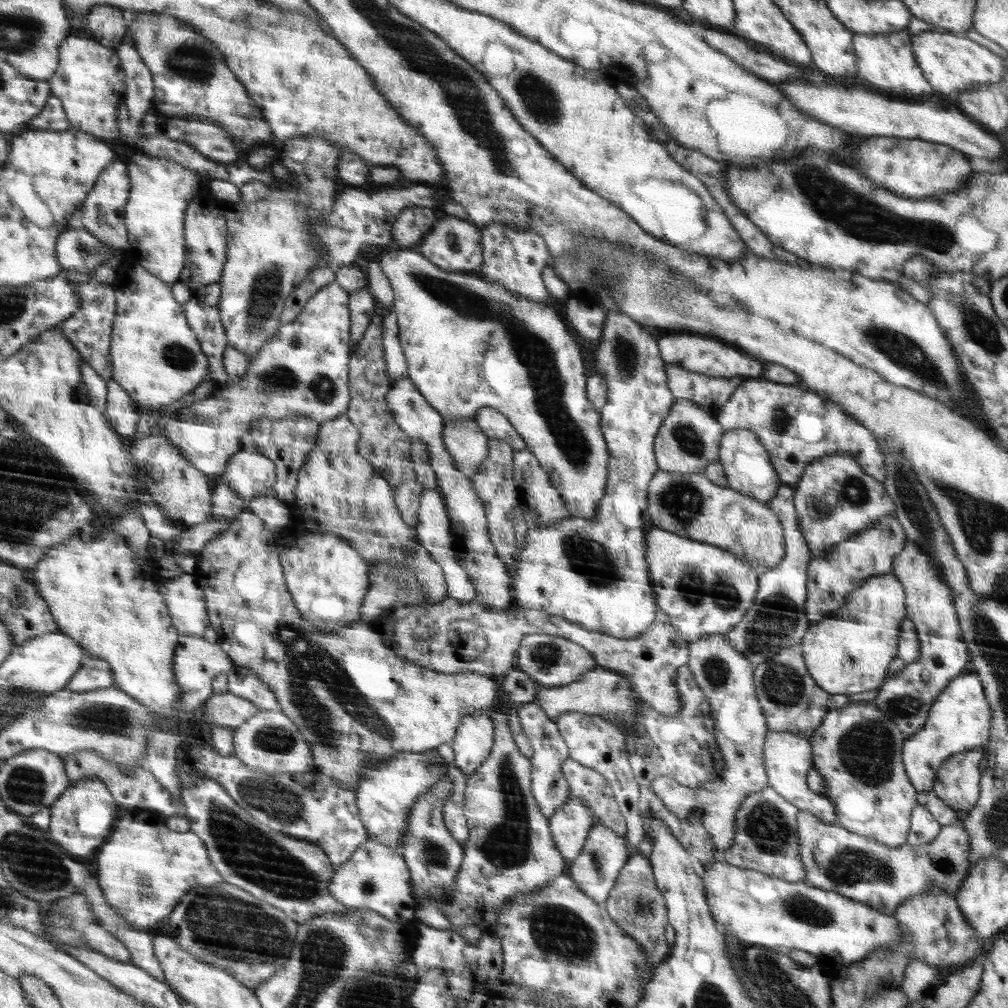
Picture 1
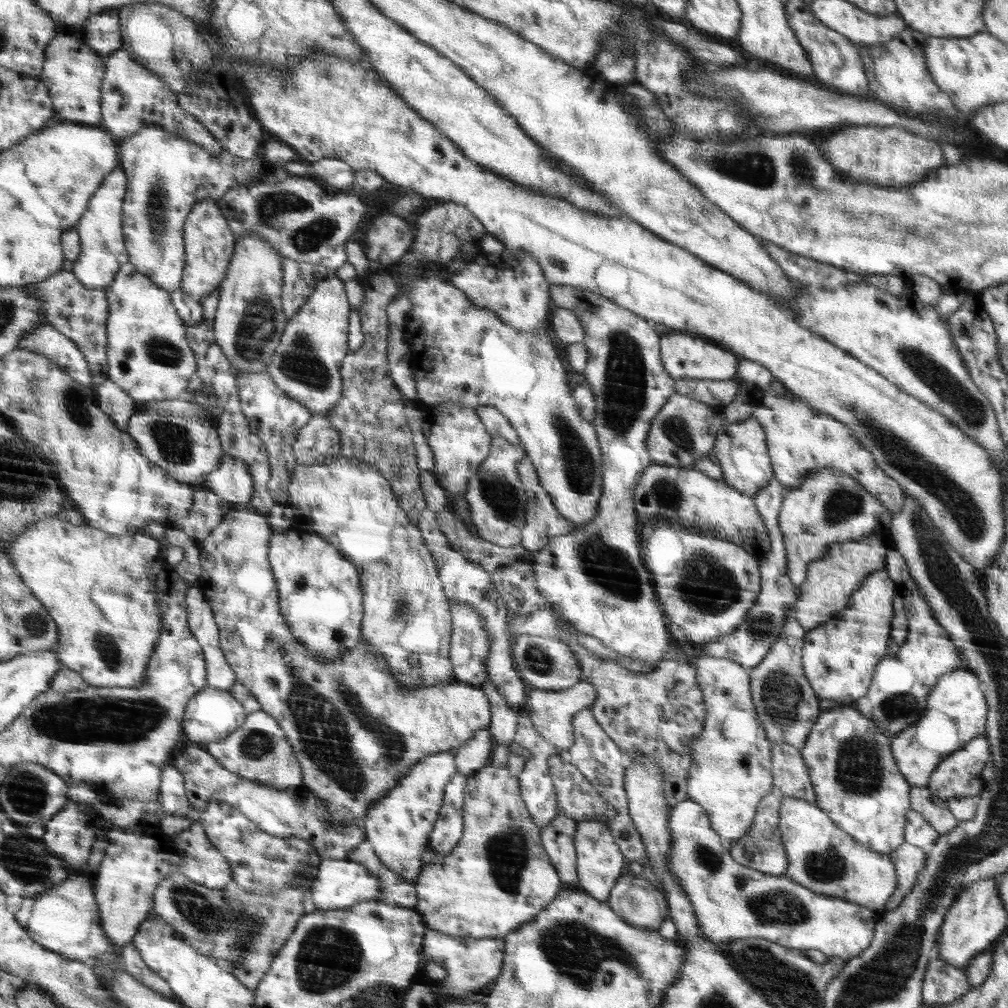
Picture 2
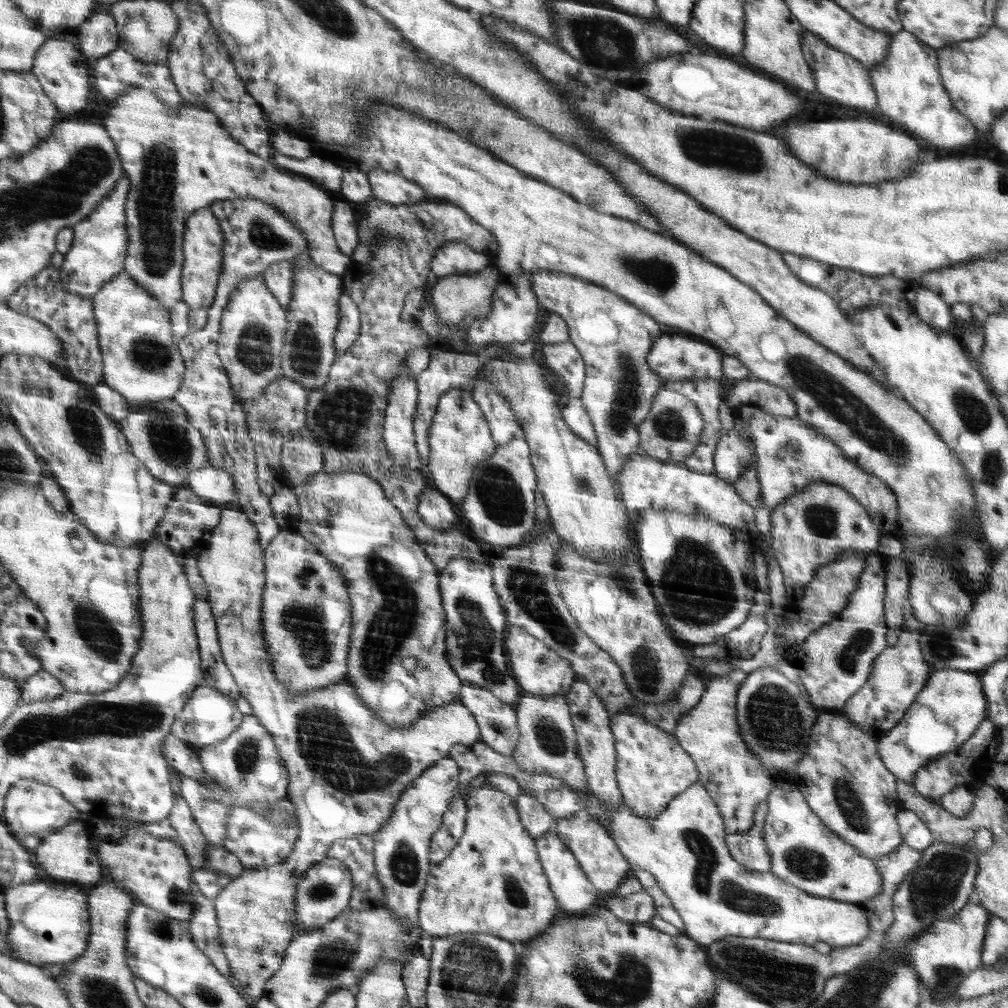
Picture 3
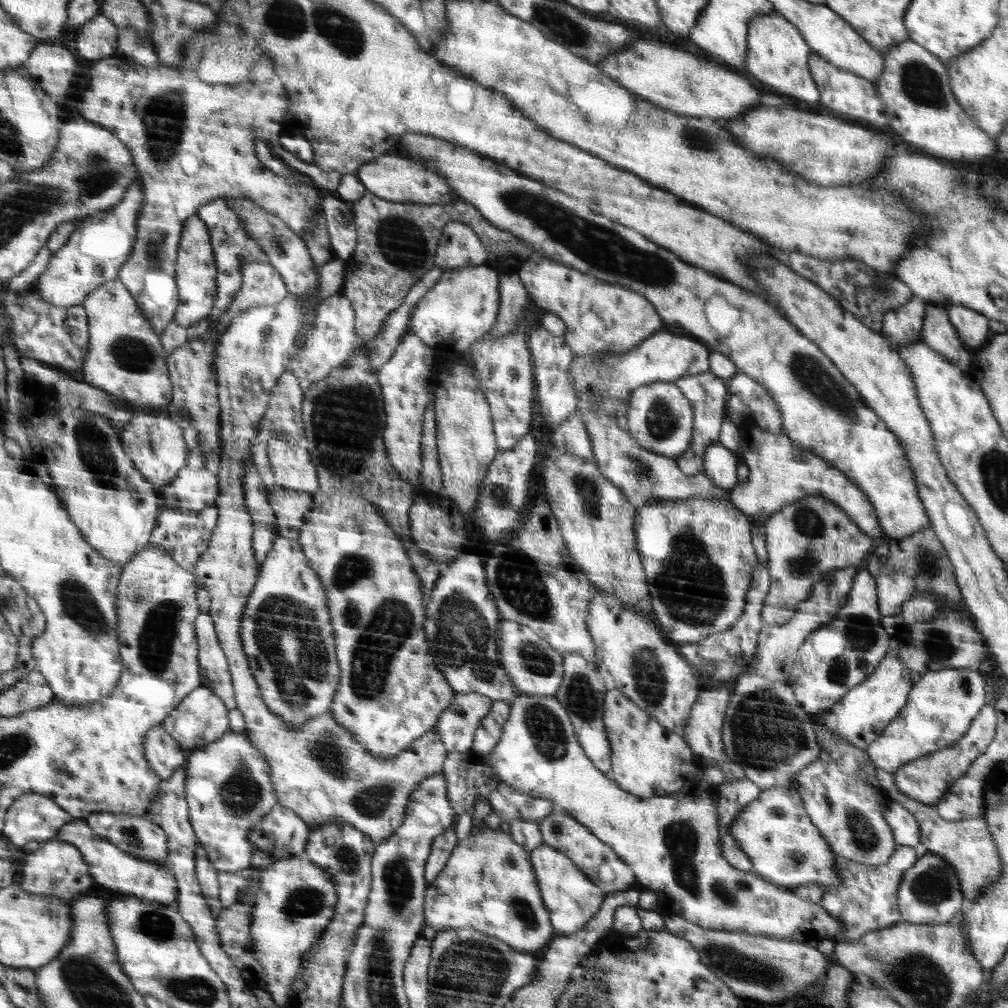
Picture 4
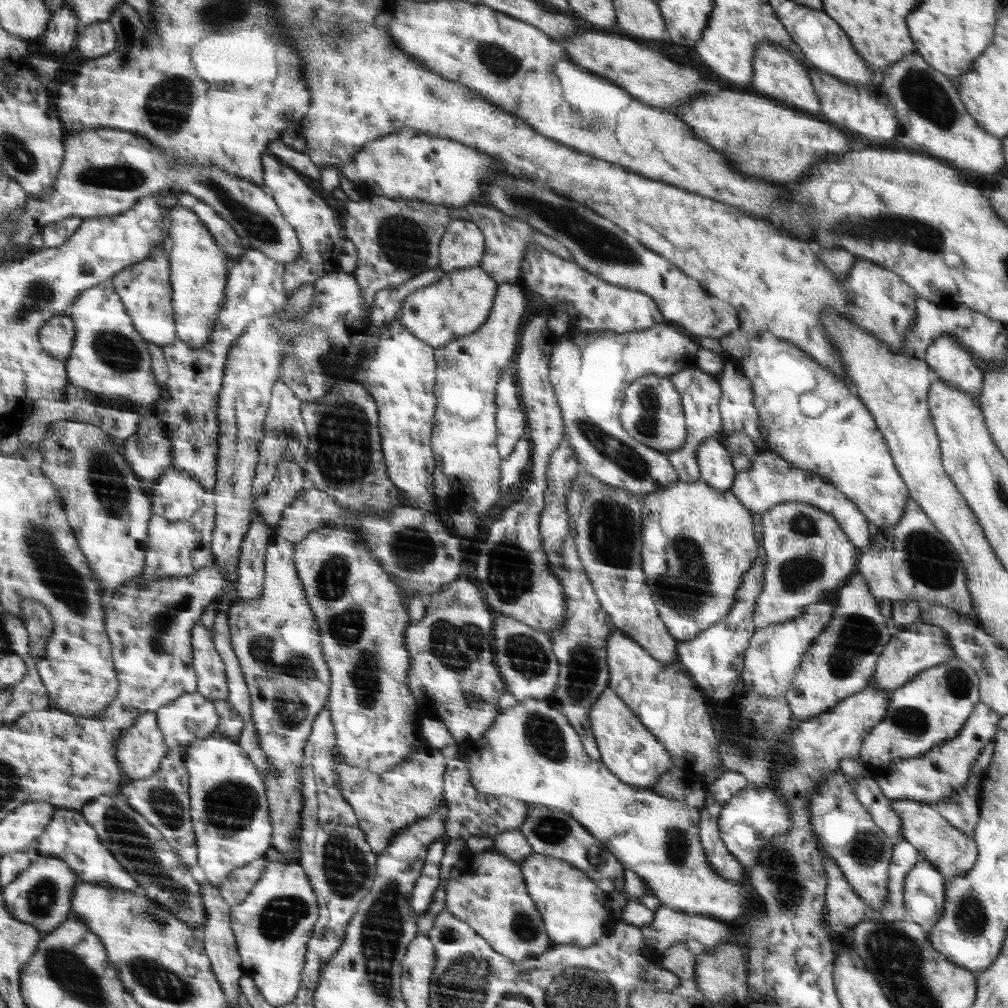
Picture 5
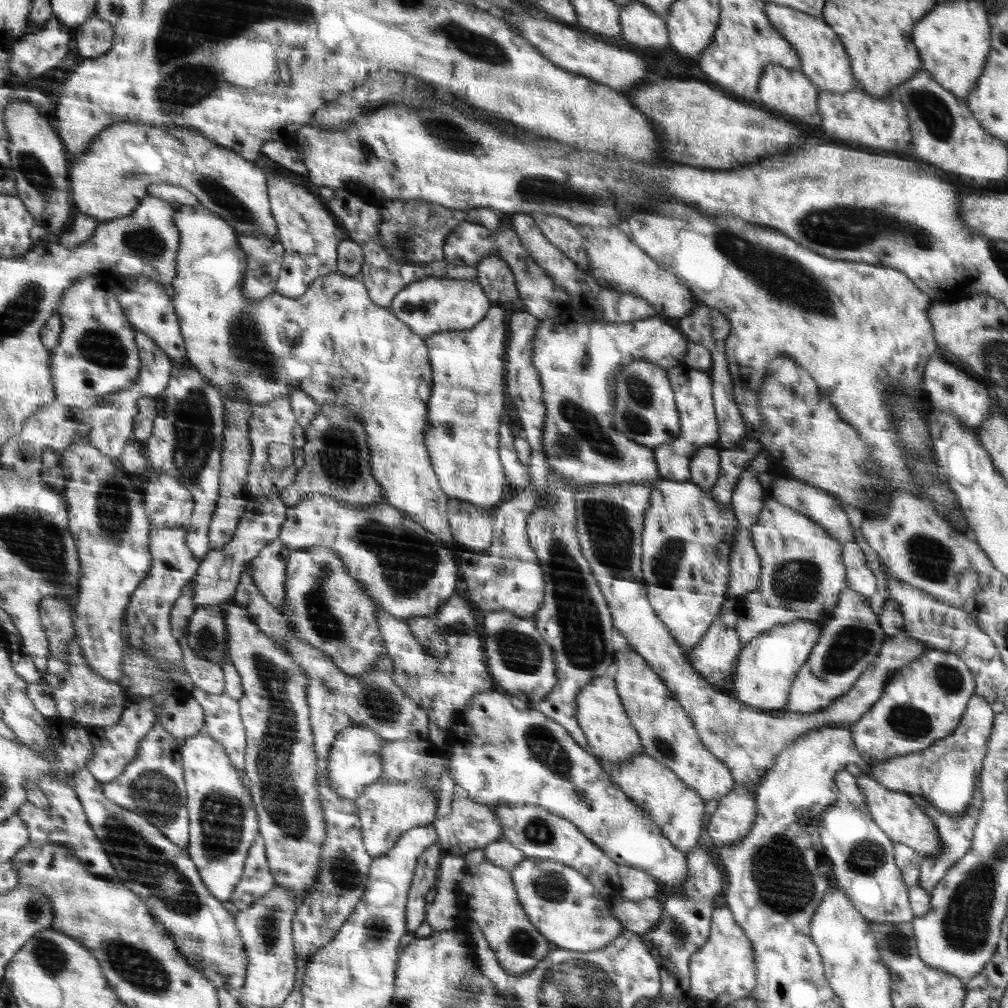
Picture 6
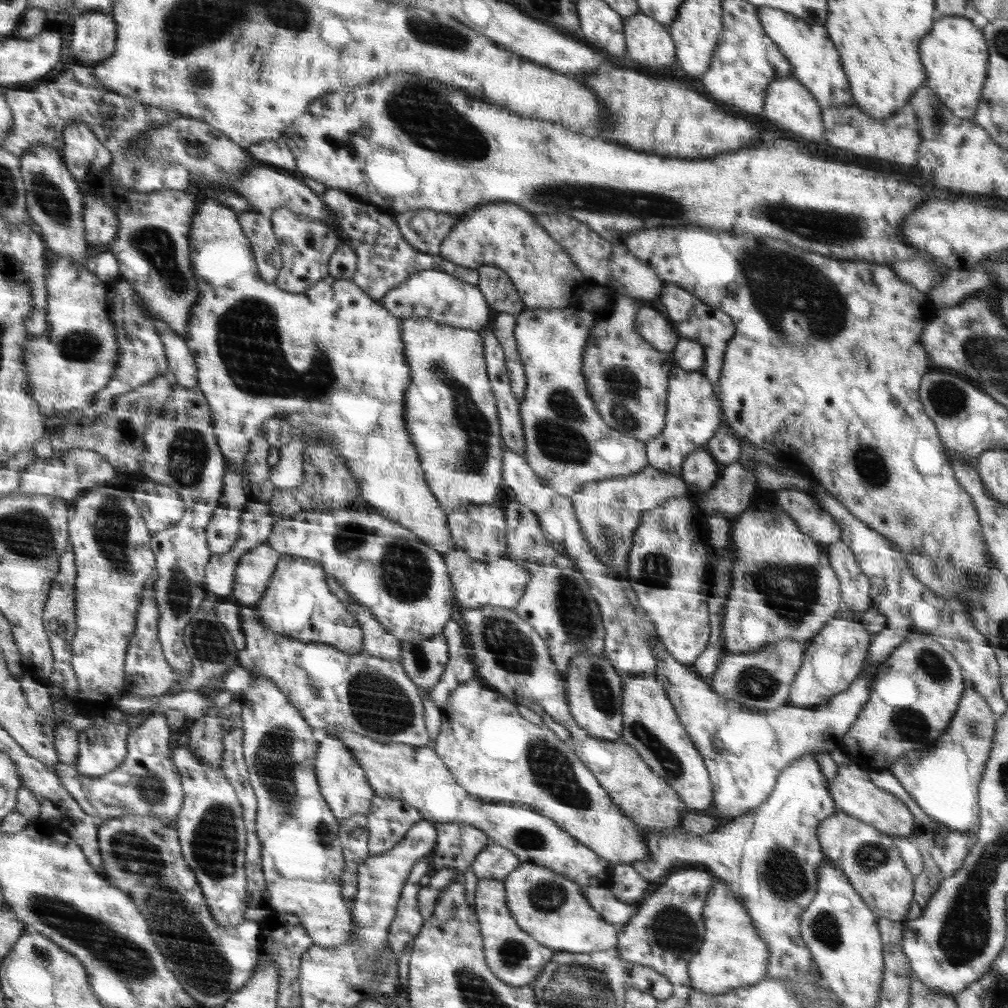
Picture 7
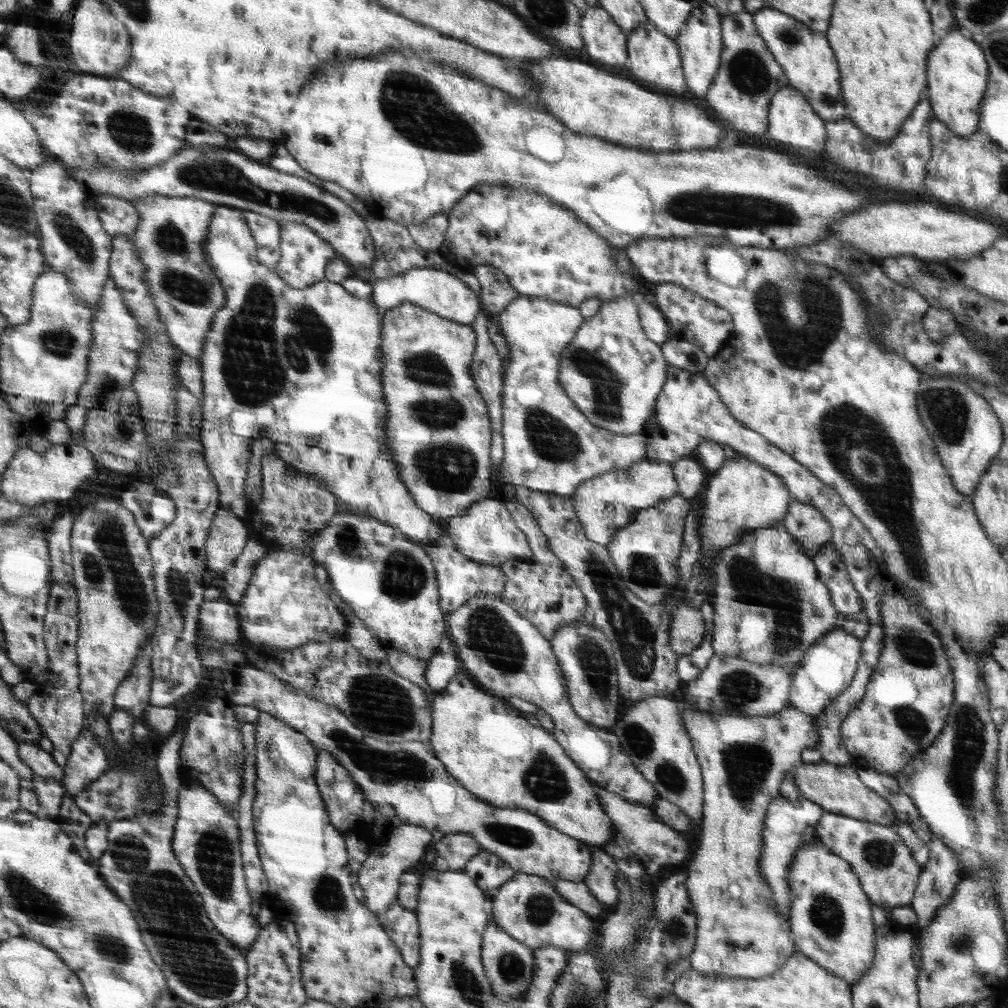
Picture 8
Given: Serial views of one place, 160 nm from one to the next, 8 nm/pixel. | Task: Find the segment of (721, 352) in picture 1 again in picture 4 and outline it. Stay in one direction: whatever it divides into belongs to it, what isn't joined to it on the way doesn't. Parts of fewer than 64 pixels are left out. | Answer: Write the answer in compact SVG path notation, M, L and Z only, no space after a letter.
M668 330L661 333L654 333L646 341L642 341L628 353L613 355L602 355L601 357L585 357L578 355L578 366L574 366L574 387L577 388L577 413L584 418L585 426L588 426L588 433L592 439L593 462L600 467L600 472L614 486L619 487L634 506L642 506L660 500L686 501L690 497L703 499L720 499L721 501L732 501L731 490L718 486L712 478L703 473L694 476L686 475L676 463L675 458L666 457L648 450L636 442L622 422L615 419L617 404L631 394L631 390L640 386L649 385L659 381L676 382L678 378L704 374L708 371L708 350L699 342L692 342L682 336L674 336L674 332Z

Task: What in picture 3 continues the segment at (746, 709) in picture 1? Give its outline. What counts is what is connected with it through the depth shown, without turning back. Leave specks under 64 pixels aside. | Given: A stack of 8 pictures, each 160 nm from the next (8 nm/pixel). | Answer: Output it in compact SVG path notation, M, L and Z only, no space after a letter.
M729 674L708 677L698 704L682 717L673 734L697 765L700 772L697 783L704 786L718 804L728 835L753 828L756 806L769 797L776 785L765 770L765 762L750 751L749 744L742 738L737 720L738 692L740 689L730 682Z

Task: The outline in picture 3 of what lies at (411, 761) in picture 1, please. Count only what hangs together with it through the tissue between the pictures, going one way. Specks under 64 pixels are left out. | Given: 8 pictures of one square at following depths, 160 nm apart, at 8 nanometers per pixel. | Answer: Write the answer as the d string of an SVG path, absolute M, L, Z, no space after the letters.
M451 755L429 766L421 777L414 781L393 809L393 814L381 830L372 834L374 843L374 867L383 890L381 906L396 911L401 926L419 926L420 902L425 885L428 884L430 867L429 849L433 834L441 828L445 813L453 802L461 782L460 766Z

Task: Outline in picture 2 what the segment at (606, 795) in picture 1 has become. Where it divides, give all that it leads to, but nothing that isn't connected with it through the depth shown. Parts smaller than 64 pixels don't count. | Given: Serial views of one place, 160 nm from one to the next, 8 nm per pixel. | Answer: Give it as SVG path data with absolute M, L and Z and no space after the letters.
M552 756L548 760L548 768L560 812L578 822L605 824L617 816L616 810L605 802L601 792L573 764L564 763L559 756Z

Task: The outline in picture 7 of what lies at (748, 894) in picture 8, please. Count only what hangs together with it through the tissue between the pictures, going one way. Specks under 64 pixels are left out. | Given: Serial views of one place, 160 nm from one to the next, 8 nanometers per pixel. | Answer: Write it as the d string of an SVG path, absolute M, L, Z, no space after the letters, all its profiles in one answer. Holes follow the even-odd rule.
M658 636L651 638L650 644L654 646L654 652L658 656L656 677L663 683L668 697L676 708L677 715L680 716L680 722L686 722L685 730L690 730L690 734L694 734L694 742L698 742L698 750L702 750L702 754L706 754L706 762L710 762L710 774L714 774L714 786L718 786L718 806L712 806L708 811L716 814L717 818L721 818L722 825L744 816L750 810L758 809L763 802L766 802L773 793L774 786L777 785L777 779L790 762L795 762L806 754L812 756L812 754L822 754L842 748L843 737L849 733L850 726L853 726L861 710L866 706L876 674L881 670L882 664L879 662L879 664L865 666L864 672L848 689L837 694L824 705L801 707L787 704L778 710L756 711L714 691L708 680L697 674L691 664L678 662ZM714 875L714 877L716 877L717 882L716 885L713 886L712 893L709 894L708 902L706 902L706 906L704 908L705 940L704 944L701 945L701 948L697 950L696 956L694 956L689 962L689 977L692 982L692 988L699 990L698 992L702 992L702 994L710 996L722 996L722 994L729 993L732 989L740 989L748 985L756 985L757 982L764 980L764 978L768 976L770 949L767 942L757 931L757 927L753 925L749 912L745 907L745 903L739 901L739 898L722 879L718 879L716 875Z

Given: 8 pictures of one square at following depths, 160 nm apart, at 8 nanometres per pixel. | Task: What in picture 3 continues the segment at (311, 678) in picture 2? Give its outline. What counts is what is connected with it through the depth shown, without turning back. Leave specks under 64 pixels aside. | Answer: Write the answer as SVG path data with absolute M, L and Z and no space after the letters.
M224 505L223 512L221 513L221 518L218 524L215 526L213 533L210 537L210 544L208 547L199 552L197 557L197 567L200 576L206 583L207 591L209 596L207 601L211 606L212 614L217 622L217 635L219 636L219 645L221 648L221 653L228 667L228 670L233 674L234 680L238 685L239 696L243 696L249 703L252 709L252 715L256 719L260 719L263 726L265 726L266 731L270 732L277 744L278 752L282 756L282 760L285 760L284 765L288 767L289 778L291 780L291 785L289 786L289 793L287 798L292 799L294 805L296 805L296 814L298 826L300 827L300 836L297 838L296 847L288 857L288 860L281 865L274 865L270 868L262 869L250 869L243 870L240 877L230 881L222 890L221 893L216 897L215 900L215 910L217 913L217 923L219 926L219 937L221 940L221 949L224 951L225 957L229 962L230 970L232 971L233 978L240 982L243 991L246 995L250 996L254 1000L258 1000L262 995L266 995L265 989L268 988L268 982L273 974L281 968L281 962L284 960L285 950L289 948L289 942L294 938L293 930L296 926L296 892L297 892L297 882L305 876L306 872L312 868L312 866L317 865L318 862L325 861L329 856L329 850L334 845L334 842L341 840L342 838L350 838L359 834L372 835L377 833L381 828L388 824L389 818L393 814L393 809L396 808L397 802L401 798L401 794L405 793L408 787L417 781L421 774L425 772L429 766L437 764L442 761L442 758L450 755L451 747L456 744L464 745L474 745L478 743L481 738L480 724L477 722L476 716L465 706L465 703L459 697L452 704L447 704L446 706L438 706L436 709L429 710L429 713L425 713L421 718L412 723L410 727L406 729L394 729L386 724L385 720L381 716L377 716L377 712L372 709L360 697L358 690L354 690L353 682L337 682L336 684L326 686L324 689L313 690L312 694L289 694L289 690L286 690L284 685L280 683L280 679L276 677L274 671L272 655L269 654L268 641L266 641L266 634L264 633L264 625L262 625L262 604L264 598L264 588L266 582L265 574L265 549L260 545L259 542L259 531L257 527L254 526L253 520L249 519L249 516L237 511L236 508L225 508Z

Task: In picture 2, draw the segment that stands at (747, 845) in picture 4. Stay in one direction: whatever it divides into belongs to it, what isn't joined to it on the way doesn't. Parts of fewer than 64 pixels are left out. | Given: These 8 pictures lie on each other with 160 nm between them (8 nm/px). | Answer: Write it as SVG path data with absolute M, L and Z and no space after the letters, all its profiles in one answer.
M790 796L786 798L786 818L782 818L782 834L786 834L786 846L790 846L790 878L818 894L846 899L872 910L885 908L886 901L897 887L896 869L889 855L882 855L858 843L853 835L842 830L814 803Z

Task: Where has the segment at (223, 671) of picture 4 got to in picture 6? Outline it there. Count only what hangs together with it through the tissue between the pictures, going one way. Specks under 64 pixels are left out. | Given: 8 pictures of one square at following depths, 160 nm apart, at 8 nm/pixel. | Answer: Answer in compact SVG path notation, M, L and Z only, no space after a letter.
M187 630L178 639L183 652L183 665L185 672L193 679L196 688L208 694L219 695L225 692L225 680L221 665L214 664L196 654L187 642Z

